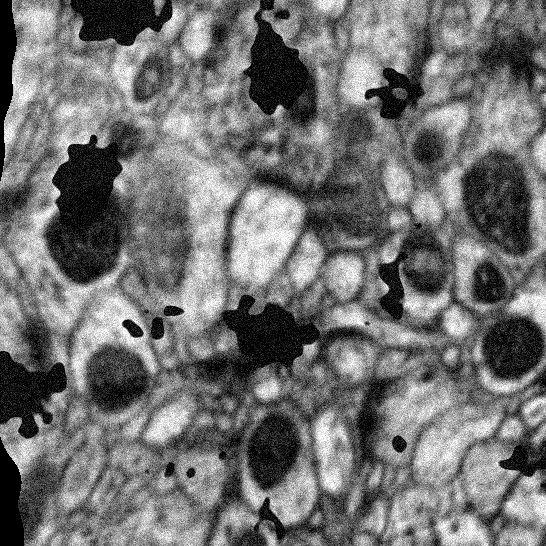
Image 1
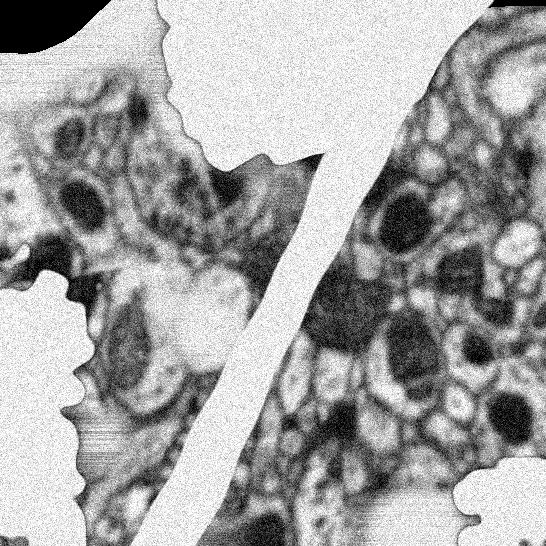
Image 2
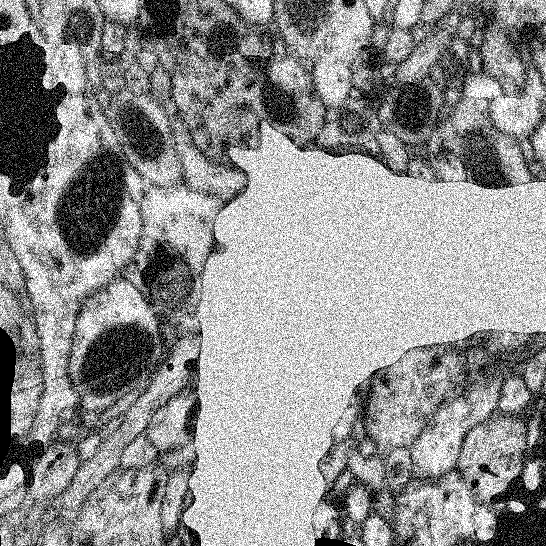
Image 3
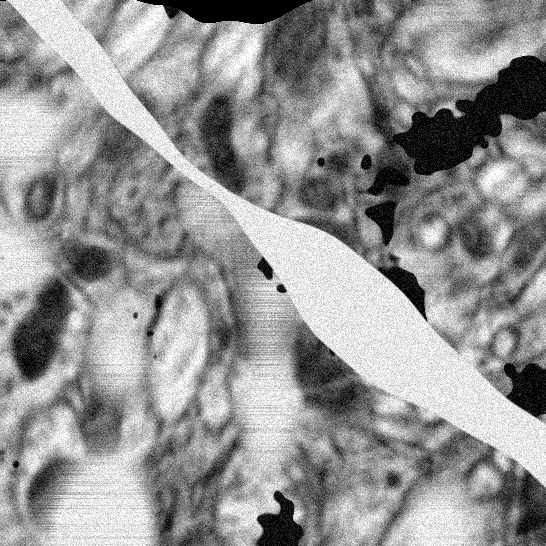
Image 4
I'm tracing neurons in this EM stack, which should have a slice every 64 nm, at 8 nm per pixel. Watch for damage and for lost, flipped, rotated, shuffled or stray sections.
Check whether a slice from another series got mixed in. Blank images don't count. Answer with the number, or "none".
none

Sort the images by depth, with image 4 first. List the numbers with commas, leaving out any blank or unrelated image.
4, 3, 2, 1

